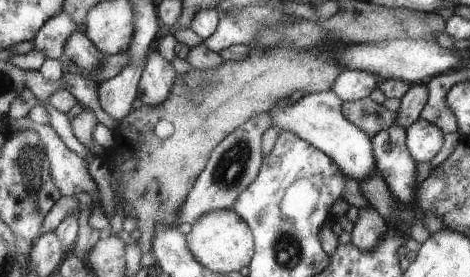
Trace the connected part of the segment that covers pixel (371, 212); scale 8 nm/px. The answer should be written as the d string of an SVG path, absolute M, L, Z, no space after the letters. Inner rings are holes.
M374 207L359 211L357 222L351 232L351 241L360 251L370 251L372 246L380 245L386 237L388 224Z

